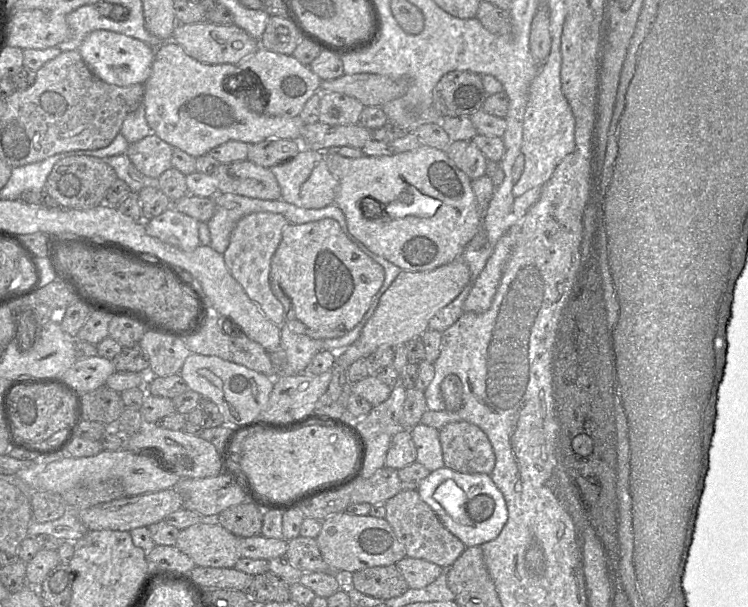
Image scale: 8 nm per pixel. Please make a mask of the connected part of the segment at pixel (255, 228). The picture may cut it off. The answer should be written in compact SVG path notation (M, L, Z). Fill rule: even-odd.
M254 212L242 217L235 225L229 246L223 254L225 264L242 286L248 297L273 323L281 326L286 322L283 304L273 294L270 286L270 266L280 244L287 219L277 213Z

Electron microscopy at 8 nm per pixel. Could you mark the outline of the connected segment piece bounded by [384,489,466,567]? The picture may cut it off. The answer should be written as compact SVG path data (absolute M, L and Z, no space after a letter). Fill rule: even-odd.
M402 489L384 503L385 519L404 546L406 556L424 559L441 567L451 566L466 546L441 522L431 507L422 500L417 489Z

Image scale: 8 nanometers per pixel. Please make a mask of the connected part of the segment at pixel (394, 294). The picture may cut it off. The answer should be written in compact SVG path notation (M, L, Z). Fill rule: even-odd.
M462 253L453 261L430 271L401 271L382 295L379 304L354 343L339 351L336 364L349 367L362 357L368 357L377 348L405 344L428 329L430 319L455 299L470 281L470 269Z

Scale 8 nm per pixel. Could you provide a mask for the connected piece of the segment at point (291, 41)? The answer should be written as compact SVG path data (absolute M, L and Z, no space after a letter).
M270 16L259 43L269 51L292 55L300 40L300 34L286 16Z

